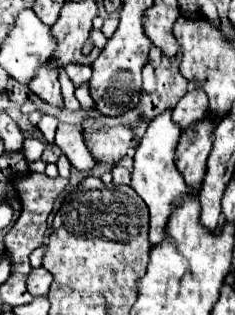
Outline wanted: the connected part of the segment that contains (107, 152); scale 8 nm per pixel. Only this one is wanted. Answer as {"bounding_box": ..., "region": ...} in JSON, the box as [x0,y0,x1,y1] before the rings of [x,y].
{"bounding_box":[84,127,136,165],"region":[[[116,127],[116,129],[88,129],[84,133],[86,145],[92,157],[102,165],[116,165],[126,151],[136,143],[136,135],[132,127]]]}

